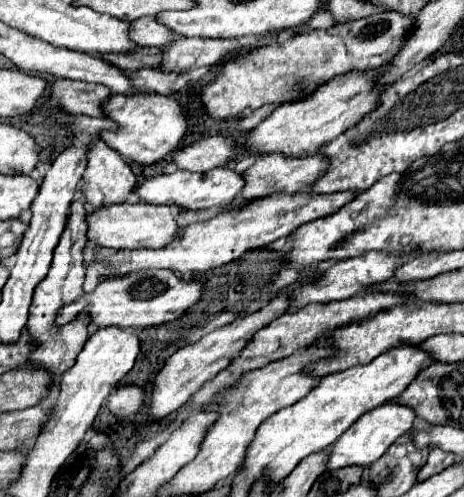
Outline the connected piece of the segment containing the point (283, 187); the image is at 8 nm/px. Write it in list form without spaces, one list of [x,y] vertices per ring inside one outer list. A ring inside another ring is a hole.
[[[269,154],[269,156],[257,158],[255,164],[243,172],[243,178],[247,178],[247,186],[243,186],[243,192],[235,198],[235,204],[245,206],[253,200],[267,198],[275,192],[287,192],[287,194],[299,192],[309,184],[313,184],[319,178],[319,174],[323,174],[325,170],[327,170],[327,162],[319,154],[307,156],[307,158],[287,158],[283,154]]]

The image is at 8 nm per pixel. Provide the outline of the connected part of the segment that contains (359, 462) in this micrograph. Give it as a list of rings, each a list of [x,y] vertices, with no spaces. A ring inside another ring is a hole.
[[[389,402],[383,406],[377,406],[375,410],[363,414],[329,450],[329,458],[327,458],[327,470],[339,470],[345,466],[369,466],[373,464],[379,456],[383,456],[383,452],[405,432],[409,432],[413,428],[413,420],[415,420],[415,412],[407,406]]]

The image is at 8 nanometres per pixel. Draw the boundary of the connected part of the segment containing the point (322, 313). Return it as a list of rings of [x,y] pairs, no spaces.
[[[363,292],[363,294],[355,294],[355,296],[351,296],[347,300],[337,300],[337,302],[329,302],[329,304],[311,304],[311,306],[305,306],[305,308],[301,308],[297,312],[285,312],[281,318],[275,318],[263,330],[255,332],[255,338],[251,338],[251,342],[243,348],[243,354],[239,354],[239,358],[235,358],[235,362],[231,362],[231,368],[227,368],[227,370],[233,376],[241,376],[241,374],[245,374],[249,370],[263,368],[269,362],[283,360],[283,358],[291,356],[293,352],[297,352],[297,350],[305,350],[305,348],[317,344],[319,340],[327,338],[331,334],[331,330],[335,330],[335,328],[339,328],[343,324],[373,316],[383,308],[403,304],[407,300],[409,300],[407,296],[399,296],[399,294]]]

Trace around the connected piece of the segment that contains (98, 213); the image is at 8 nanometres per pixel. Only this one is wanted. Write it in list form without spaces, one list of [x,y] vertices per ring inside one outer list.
[[[111,204],[101,208],[87,208],[87,240],[101,248],[133,250],[133,248],[161,248],[177,238],[181,230],[175,216],[181,212],[177,206],[153,206],[153,204]]]

